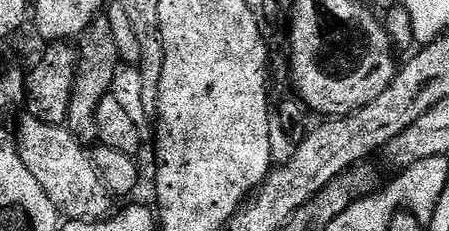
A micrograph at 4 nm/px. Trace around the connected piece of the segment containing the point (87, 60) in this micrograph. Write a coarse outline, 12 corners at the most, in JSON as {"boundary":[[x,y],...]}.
{"boundary":[[107,17],[77,40],[77,76],[65,125],[91,144],[97,106],[121,69]]}

